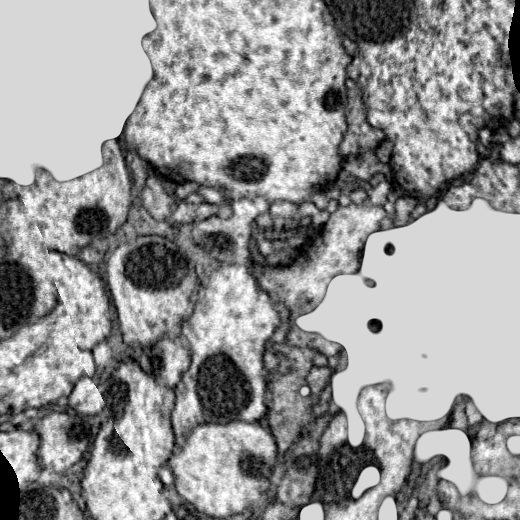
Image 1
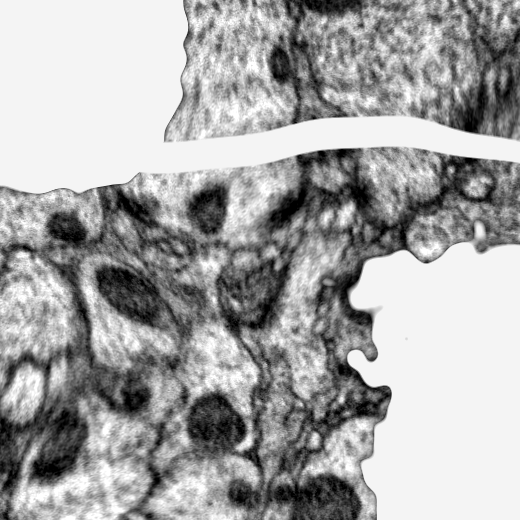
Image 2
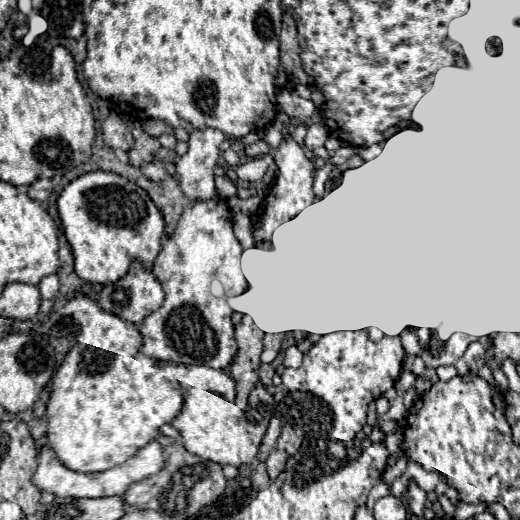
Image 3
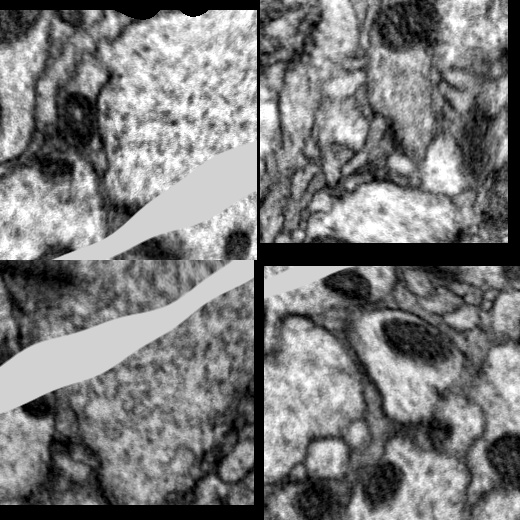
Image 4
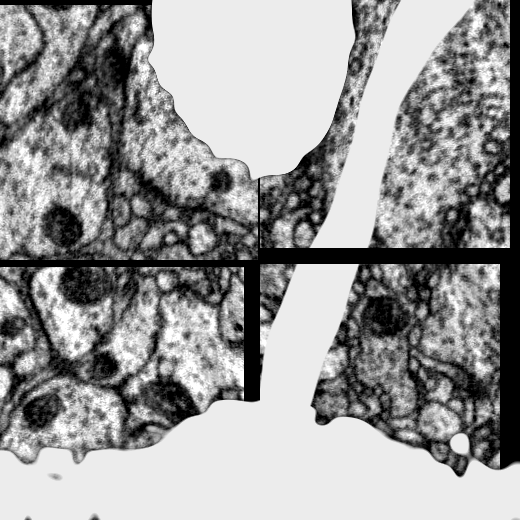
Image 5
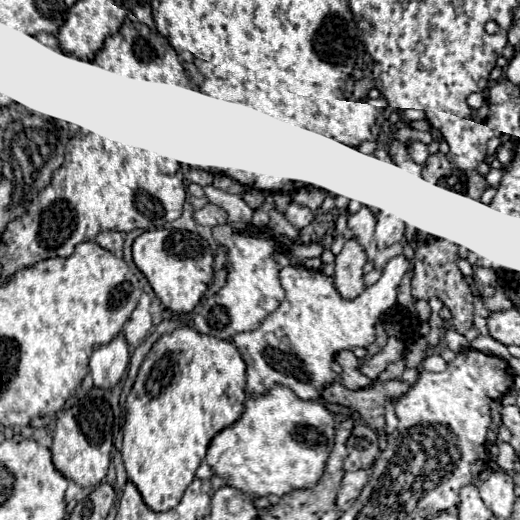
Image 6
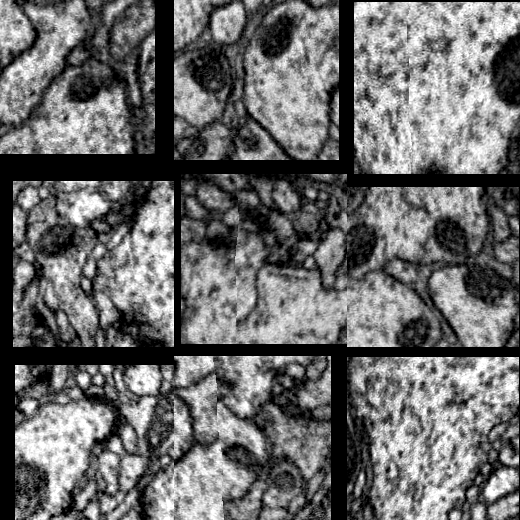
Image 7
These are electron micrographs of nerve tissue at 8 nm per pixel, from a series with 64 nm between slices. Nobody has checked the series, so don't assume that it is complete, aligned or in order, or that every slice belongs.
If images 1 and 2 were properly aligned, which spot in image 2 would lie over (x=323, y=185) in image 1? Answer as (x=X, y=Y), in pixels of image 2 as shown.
(x=287, y=210)

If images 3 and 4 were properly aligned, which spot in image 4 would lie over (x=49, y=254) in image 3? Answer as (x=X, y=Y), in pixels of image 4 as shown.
(x=355, y=397)

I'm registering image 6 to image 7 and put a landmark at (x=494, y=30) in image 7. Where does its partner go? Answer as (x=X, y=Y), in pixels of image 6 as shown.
(x=304, y=9)

